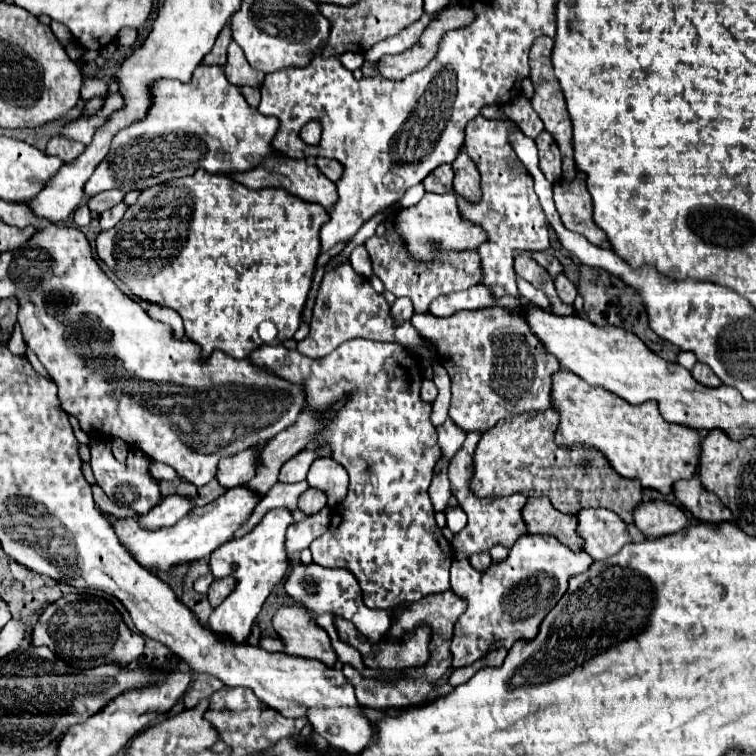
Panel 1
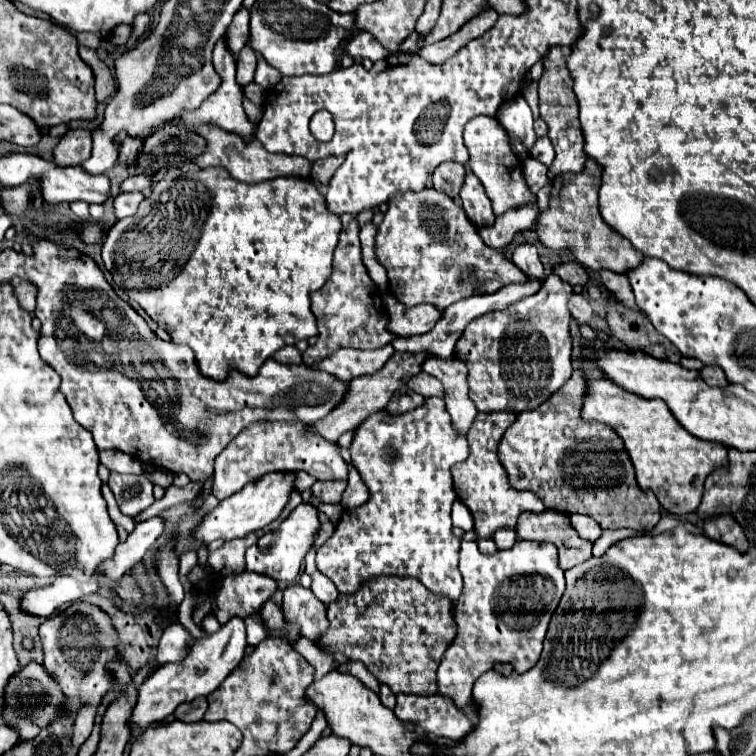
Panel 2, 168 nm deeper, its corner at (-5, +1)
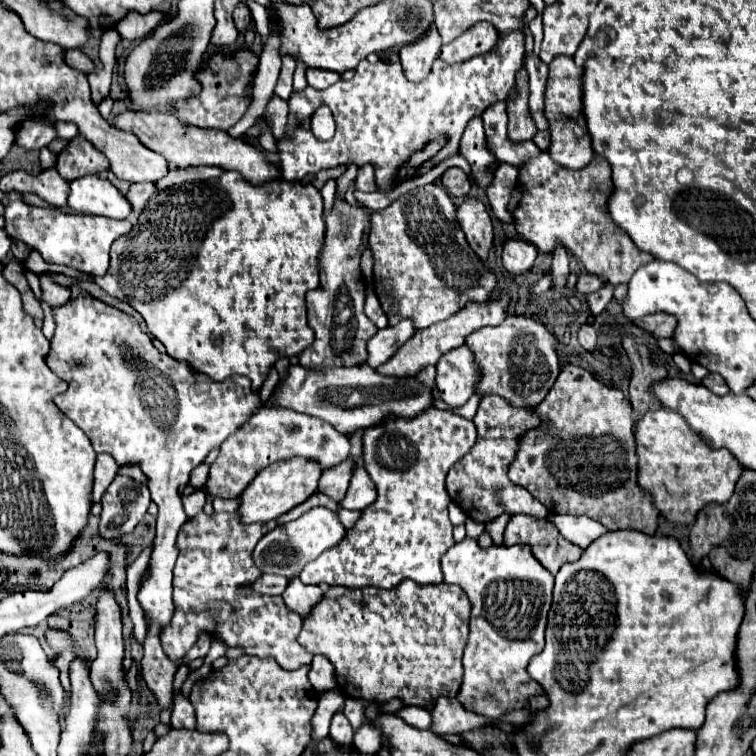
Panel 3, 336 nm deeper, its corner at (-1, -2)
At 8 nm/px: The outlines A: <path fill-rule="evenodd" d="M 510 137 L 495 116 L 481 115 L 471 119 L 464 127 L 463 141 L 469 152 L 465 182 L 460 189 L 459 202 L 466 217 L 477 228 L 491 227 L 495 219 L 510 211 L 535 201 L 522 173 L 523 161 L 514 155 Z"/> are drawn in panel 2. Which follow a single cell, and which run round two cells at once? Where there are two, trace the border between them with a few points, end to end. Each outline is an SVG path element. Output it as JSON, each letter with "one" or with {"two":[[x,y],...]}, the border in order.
{"A":{"two":[[468,170],[481,183],[485,195],[491,203],[492,210],[497,216]]}}

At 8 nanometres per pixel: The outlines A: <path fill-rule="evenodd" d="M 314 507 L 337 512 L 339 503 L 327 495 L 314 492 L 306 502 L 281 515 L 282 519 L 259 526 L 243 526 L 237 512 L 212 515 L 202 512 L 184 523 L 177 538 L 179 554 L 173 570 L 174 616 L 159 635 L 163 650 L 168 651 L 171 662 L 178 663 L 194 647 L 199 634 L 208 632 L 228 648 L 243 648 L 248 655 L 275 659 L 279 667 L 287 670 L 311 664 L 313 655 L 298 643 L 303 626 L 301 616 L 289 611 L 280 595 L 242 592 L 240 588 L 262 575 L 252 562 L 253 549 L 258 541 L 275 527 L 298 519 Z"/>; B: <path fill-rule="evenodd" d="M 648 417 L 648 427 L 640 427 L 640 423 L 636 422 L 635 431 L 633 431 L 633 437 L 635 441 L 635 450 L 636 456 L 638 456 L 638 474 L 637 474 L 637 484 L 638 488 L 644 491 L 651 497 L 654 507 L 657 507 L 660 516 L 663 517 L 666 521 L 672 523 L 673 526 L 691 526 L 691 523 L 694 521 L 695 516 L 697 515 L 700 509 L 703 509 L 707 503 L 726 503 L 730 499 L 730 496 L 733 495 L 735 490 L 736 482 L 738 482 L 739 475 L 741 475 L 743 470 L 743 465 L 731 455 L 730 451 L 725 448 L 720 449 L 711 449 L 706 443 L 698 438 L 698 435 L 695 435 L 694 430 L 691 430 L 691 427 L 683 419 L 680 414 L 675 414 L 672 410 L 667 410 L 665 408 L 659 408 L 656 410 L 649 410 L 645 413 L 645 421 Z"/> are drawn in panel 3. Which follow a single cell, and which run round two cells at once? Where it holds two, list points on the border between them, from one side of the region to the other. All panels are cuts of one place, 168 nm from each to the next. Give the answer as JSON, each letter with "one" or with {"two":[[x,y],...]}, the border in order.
{"A":"one","B":"one"}

